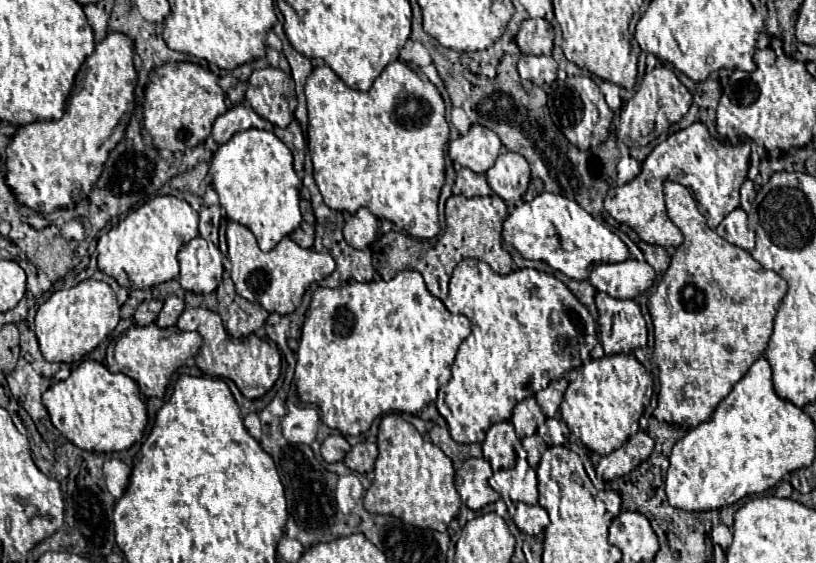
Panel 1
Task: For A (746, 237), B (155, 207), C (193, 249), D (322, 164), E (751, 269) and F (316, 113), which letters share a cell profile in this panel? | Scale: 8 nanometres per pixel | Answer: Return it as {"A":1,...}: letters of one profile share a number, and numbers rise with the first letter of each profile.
{"A":1,"B":2,"C":3,"D":4,"E":5,"F":4}

